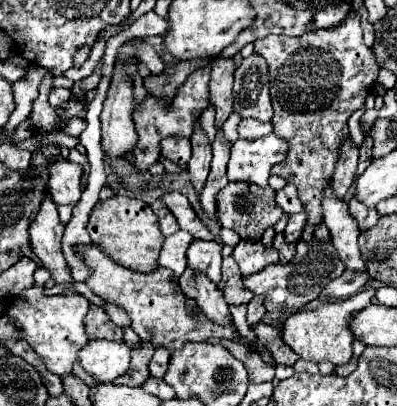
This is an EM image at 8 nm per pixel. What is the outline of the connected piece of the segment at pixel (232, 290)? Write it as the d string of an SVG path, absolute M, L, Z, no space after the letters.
M231 256L223 258L223 278L219 282L219 290L223 292L227 304L235 306L247 304L253 298L253 292L247 292L247 288L243 288L243 274Z

